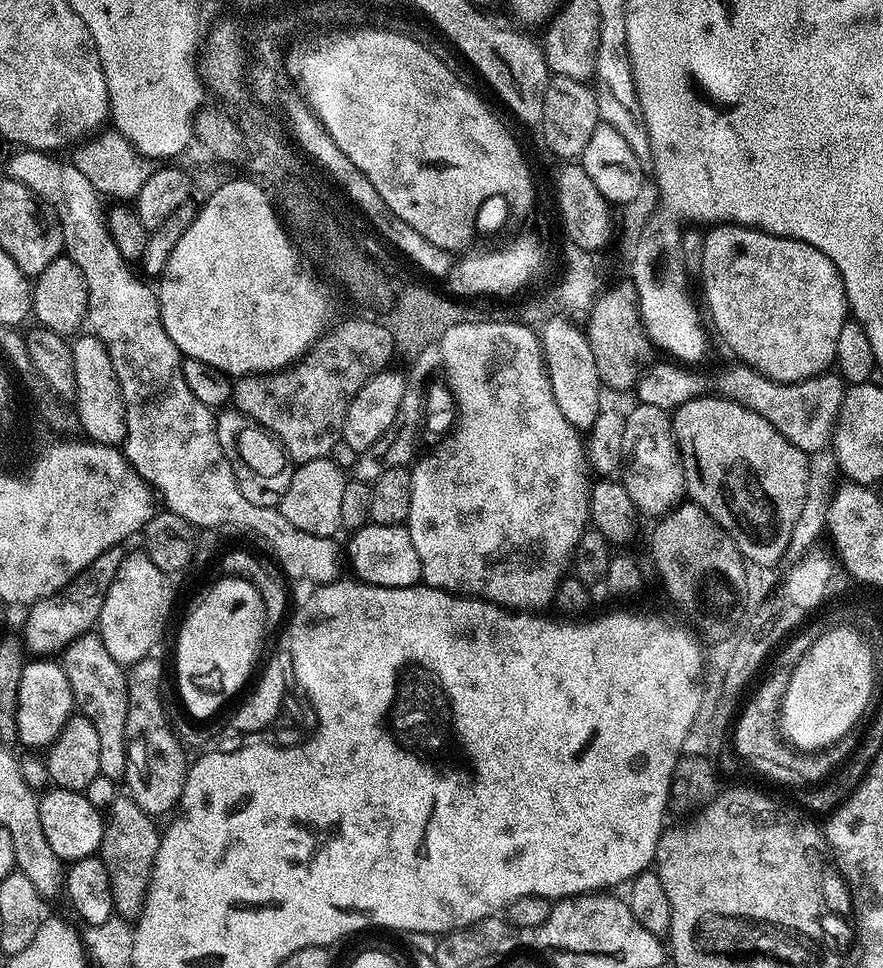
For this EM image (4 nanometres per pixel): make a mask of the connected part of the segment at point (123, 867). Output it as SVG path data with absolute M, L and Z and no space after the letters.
M127 794L117 795L115 802L106 809L104 833L100 843L100 861L106 866L106 874L110 874L112 887L112 906L117 917L121 916L129 922L144 911L144 899L148 893L148 883L156 865L156 855L162 835L161 825L138 802L134 802Z

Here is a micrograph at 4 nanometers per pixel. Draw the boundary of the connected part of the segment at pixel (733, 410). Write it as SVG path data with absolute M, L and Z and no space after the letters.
M702 396L679 405L677 412L680 413L674 416L674 432L686 465L686 484L690 494L692 490L691 499L700 504L730 538L734 538L734 542L738 542L757 569L774 570L770 568L778 567L782 558L787 557L800 511L814 483L812 468L804 453L805 445L794 438L786 438L778 426L733 400Z

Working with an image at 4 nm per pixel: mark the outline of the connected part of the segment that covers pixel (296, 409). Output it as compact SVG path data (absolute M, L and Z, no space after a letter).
M359 315L342 321L340 325L337 323L325 332L316 341L316 345L296 363L276 372L256 372L253 376L242 376L235 381L231 403L236 411L243 412L252 423L259 424L261 428L267 428L283 443L289 457L300 464L327 457L331 453L334 444L343 437L350 402L358 398L358 394L362 394L362 390L366 390L374 378L385 375L391 369L388 367L391 366L392 359L398 355L396 342L386 327L371 315Z

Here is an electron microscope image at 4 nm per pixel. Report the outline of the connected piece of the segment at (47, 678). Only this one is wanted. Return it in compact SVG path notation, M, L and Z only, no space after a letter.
M32 658L22 670L22 682L18 682L18 706L16 707L16 738L25 749L47 750L62 734L66 722L74 714L74 701L70 690L70 678L66 678L63 663L56 658Z

